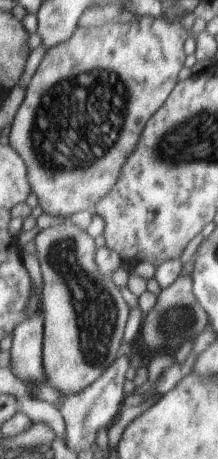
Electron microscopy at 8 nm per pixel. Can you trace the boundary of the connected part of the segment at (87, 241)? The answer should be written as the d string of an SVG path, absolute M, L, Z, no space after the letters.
M69 218L49 230L40 230L35 238L35 248L44 277L41 314L45 318L44 364L47 383L55 386L63 395L75 395L94 384L119 358L125 326L129 320L129 306L123 300L123 292L111 278L99 274L95 264L97 244L95 238Z

